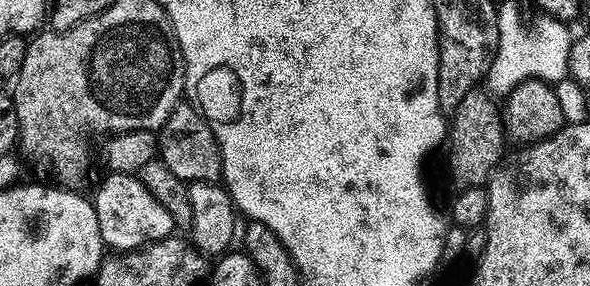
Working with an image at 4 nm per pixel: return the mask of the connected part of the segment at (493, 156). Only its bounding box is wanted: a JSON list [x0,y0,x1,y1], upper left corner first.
[447,89,507,187]

